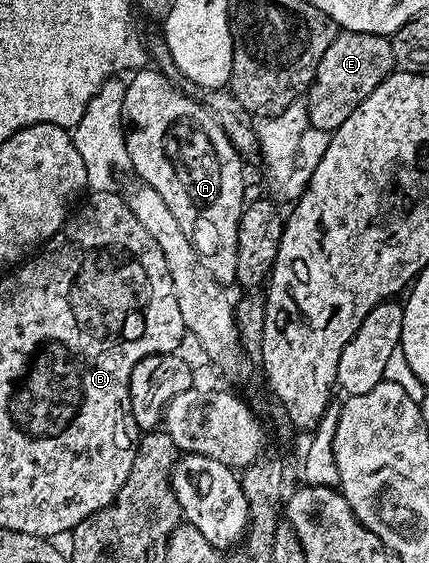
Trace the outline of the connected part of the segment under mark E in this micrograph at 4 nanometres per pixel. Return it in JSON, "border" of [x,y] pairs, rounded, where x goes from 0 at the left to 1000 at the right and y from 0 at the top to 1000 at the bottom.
{"border":[[[797,52],[774,69],[765,91],[755,91],[755,105],[746,105],[732,137],[723,142],[720,160],[709,172],[713,202],[725,224],[734,231],[739,227],[762,229],[762,233],[790,229],[802,218],[802,211],[811,211],[811,204],[821,204],[828,190],[848,183],[848,176],[858,176],[858,169],[867,169],[867,162],[876,162],[876,155],[886,155],[886,147],[895,147],[895,140],[921,128],[921,123],[907,64],[888,59],[841,59],[818,52]]]}

